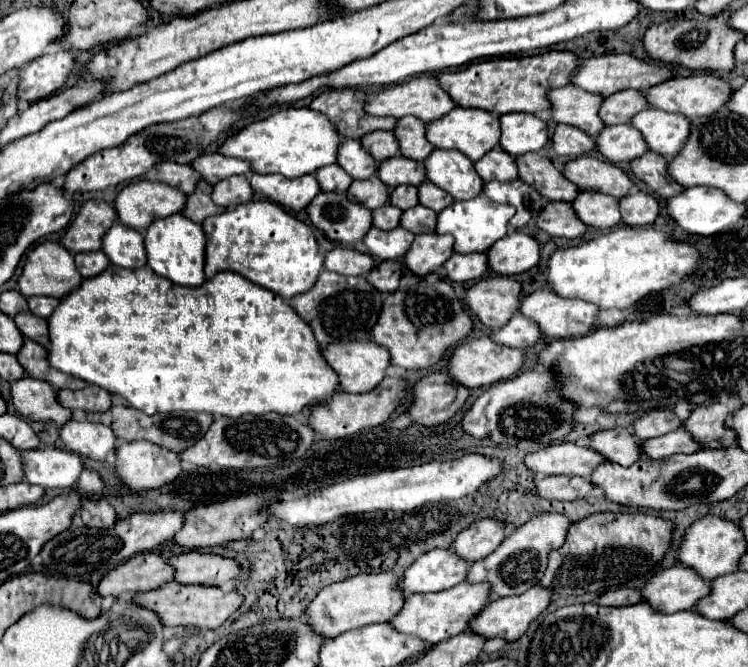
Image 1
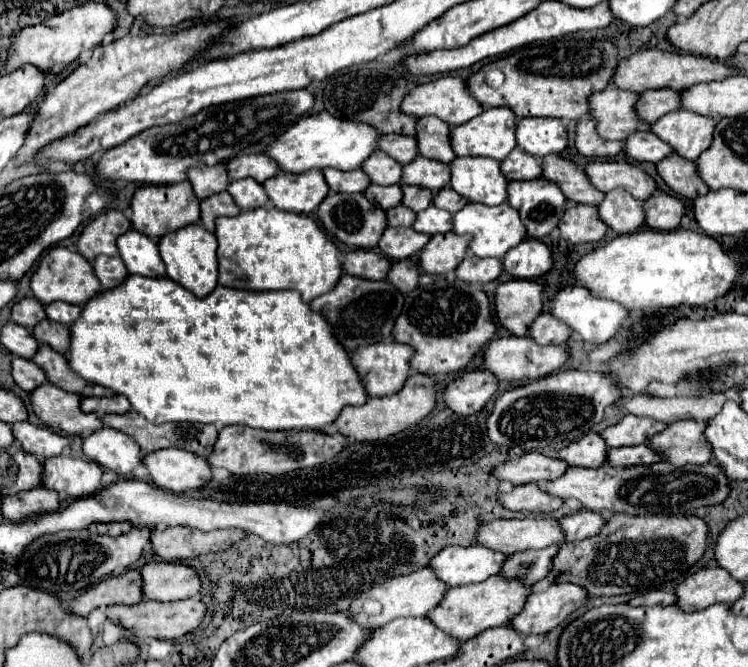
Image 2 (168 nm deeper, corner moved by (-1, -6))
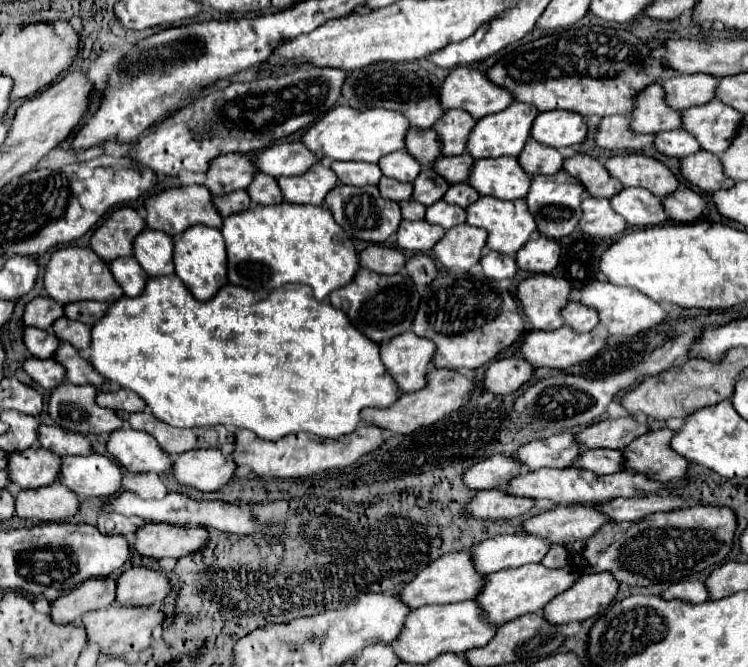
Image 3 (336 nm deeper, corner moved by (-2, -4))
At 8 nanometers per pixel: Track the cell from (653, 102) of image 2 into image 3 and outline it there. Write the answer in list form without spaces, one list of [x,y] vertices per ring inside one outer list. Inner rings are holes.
[[[702,73],[696,75],[674,75],[662,87],[666,95],[666,103],[672,109],[688,109],[694,105],[704,105],[716,95],[718,87],[716,77],[706,77]]]

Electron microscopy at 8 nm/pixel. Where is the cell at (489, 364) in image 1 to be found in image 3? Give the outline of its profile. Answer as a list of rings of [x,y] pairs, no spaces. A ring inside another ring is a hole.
[[[562,325],[562,329],[556,331],[528,331],[518,343],[516,355],[528,361],[534,369],[542,369],[542,367],[568,369],[580,361],[590,359],[602,345],[604,345],[604,337],[598,337],[596,333],[574,333],[572,329],[566,329]]]

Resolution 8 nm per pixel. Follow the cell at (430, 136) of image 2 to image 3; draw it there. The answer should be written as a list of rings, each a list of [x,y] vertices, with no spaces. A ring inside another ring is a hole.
[[[462,109],[444,111],[444,117],[434,125],[442,143],[442,155],[450,157],[450,155],[464,153],[466,137],[474,127],[474,123],[476,121]]]

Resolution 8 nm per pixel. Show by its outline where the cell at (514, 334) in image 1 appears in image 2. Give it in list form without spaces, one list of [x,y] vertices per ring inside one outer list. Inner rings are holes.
[[[541,313],[529,327],[529,337],[539,345],[563,345],[569,339],[571,331],[559,319],[553,319],[549,313]]]

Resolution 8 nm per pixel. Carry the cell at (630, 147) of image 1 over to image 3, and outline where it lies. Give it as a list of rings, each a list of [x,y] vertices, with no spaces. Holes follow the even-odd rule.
[[[682,129],[656,133],[654,147],[656,147],[656,151],[662,153],[662,155],[678,157],[678,159],[700,151],[698,141],[694,141],[694,137],[690,137],[690,133],[686,133],[686,131],[682,131]]]

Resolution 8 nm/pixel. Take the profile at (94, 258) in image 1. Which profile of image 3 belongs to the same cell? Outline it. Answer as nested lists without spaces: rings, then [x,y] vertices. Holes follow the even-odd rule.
[[[120,257],[110,263],[110,271],[116,279],[116,283],[122,287],[124,295],[140,295],[148,275],[142,273],[142,267],[134,261],[134,257]]]

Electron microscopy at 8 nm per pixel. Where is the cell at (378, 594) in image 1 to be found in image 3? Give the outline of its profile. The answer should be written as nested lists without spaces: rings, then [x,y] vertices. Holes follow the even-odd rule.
[[[458,551],[446,557],[440,557],[438,561],[422,569],[410,583],[402,585],[398,597],[406,607],[418,609],[422,605],[446,605],[446,603],[474,599],[474,593],[478,593],[480,587],[482,587],[482,575],[474,571],[468,551]]]

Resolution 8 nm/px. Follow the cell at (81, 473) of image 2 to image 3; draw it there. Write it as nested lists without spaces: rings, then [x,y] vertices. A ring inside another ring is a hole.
[[[104,455],[62,457],[58,481],[80,499],[110,497],[120,491],[120,465]]]

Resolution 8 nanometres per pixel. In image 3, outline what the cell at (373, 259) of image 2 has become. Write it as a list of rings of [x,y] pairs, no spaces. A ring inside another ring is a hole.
[[[368,245],[358,253],[358,257],[360,257],[360,267],[382,275],[400,273],[406,263],[406,255],[400,249],[384,245]]]

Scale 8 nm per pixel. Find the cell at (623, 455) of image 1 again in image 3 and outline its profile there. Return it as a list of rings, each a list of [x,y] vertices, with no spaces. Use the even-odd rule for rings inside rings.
[[[560,433],[544,441],[530,441],[514,451],[514,457],[518,457],[528,471],[534,471],[540,467],[568,467],[580,457],[580,453],[582,447],[576,437],[572,433]]]

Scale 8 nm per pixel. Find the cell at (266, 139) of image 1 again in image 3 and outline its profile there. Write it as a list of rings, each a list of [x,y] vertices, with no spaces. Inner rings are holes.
[[[332,107],[320,121],[316,121],[304,135],[302,143],[318,157],[318,159],[336,159],[336,161],[366,161],[378,163],[382,155],[398,151],[404,147],[404,133],[408,129],[408,121],[394,111],[386,109],[368,109],[358,111],[350,107]]]

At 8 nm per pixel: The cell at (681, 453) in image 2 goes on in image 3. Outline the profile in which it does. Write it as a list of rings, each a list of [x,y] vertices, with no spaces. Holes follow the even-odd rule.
[[[668,427],[640,435],[624,449],[626,467],[650,473],[650,477],[658,477],[658,481],[684,477],[690,461],[670,447],[672,437],[674,431]]]

